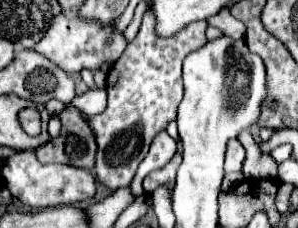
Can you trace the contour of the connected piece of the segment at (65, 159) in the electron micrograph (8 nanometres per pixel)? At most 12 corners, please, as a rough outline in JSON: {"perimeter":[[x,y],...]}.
{"perimeter":[[67,105],[61,133],[35,149],[41,163],[95,165],[95,137]]}

